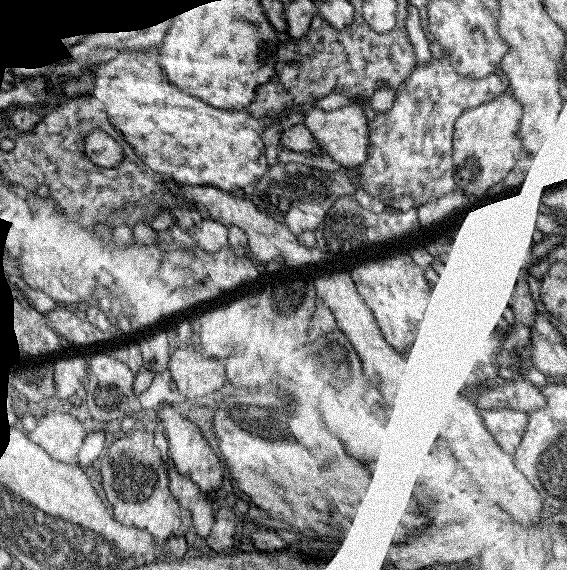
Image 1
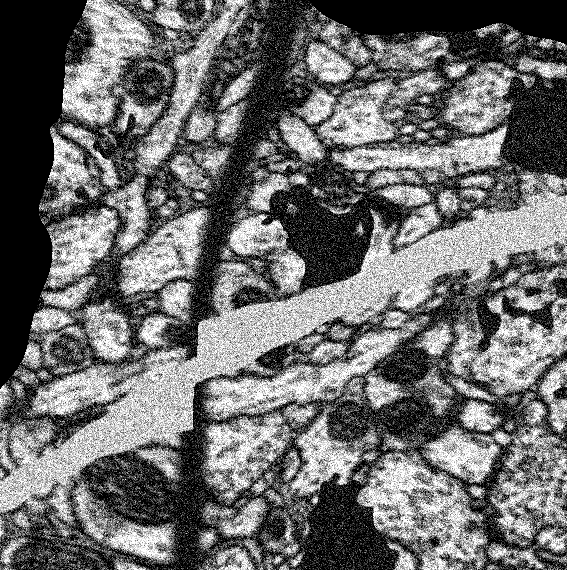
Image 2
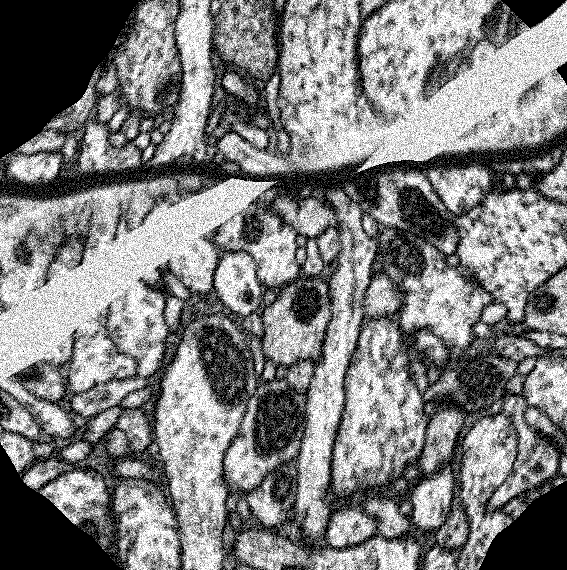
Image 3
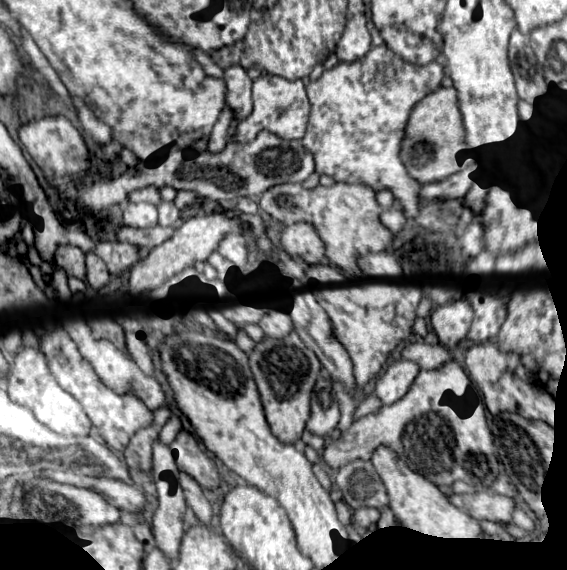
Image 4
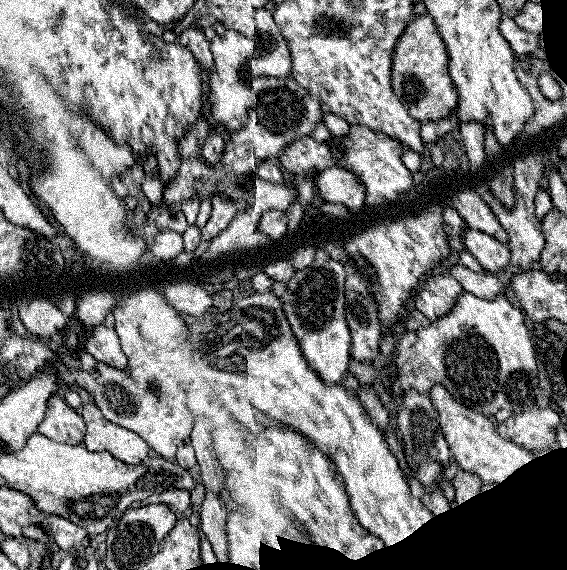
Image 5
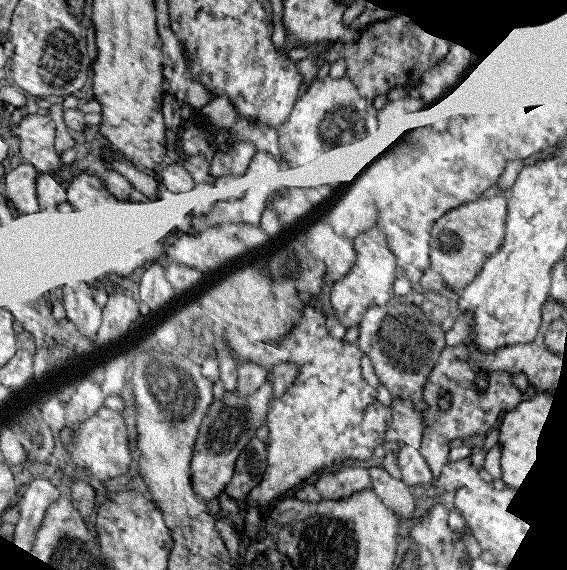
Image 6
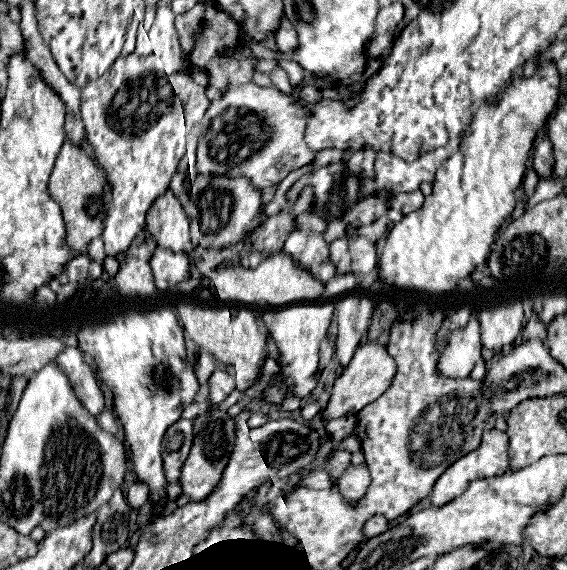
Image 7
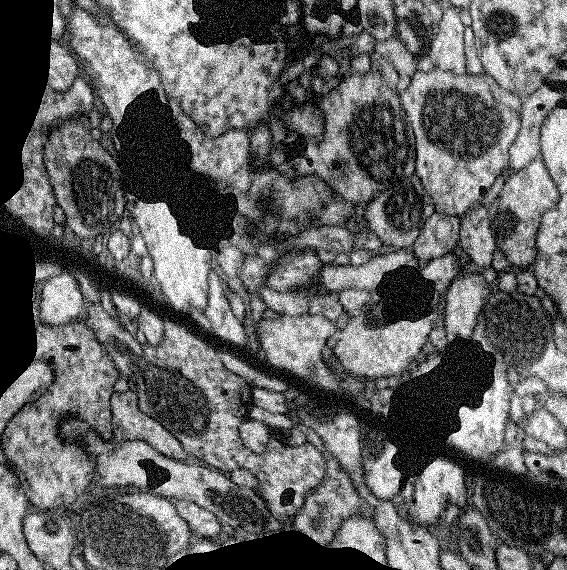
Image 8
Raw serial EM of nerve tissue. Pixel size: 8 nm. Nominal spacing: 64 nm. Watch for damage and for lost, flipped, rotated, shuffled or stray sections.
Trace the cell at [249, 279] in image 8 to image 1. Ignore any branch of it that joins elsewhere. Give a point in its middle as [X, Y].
[237, 237]

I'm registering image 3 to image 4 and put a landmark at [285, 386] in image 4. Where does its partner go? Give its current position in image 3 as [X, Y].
[261, 442]

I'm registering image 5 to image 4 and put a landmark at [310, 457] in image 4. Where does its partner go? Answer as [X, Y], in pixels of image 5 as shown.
[362, 393]

